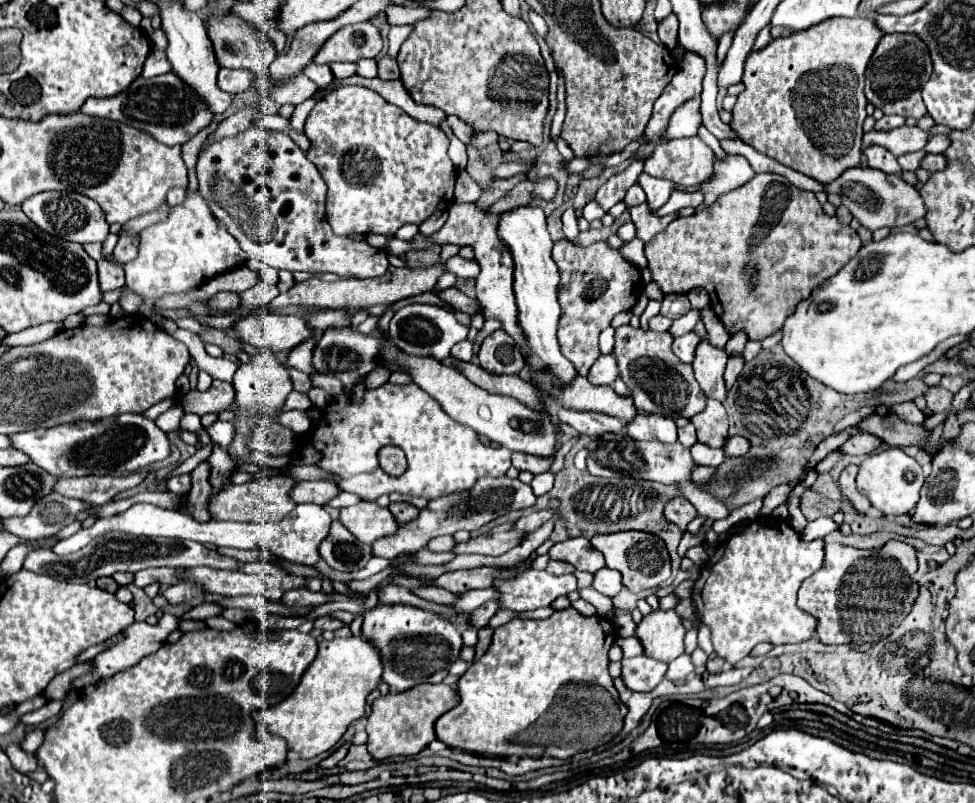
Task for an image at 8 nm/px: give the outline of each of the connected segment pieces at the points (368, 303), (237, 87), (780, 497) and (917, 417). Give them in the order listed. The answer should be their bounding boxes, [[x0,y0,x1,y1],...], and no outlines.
[[269,244,461,311],[219,69,255,93],[763,485,793,513],[889,403,925,423]]

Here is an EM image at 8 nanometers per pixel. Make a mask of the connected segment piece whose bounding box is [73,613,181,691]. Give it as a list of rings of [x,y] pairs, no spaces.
[[[165,613],[161,619],[159,619],[159,623],[157,625],[149,625],[149,623],[133,623],[133,625],[129,625],[123,633],[125,633],[125,639],[121,641],[121,643],[117,643],[115,647],[111,647],[111,649],[107,649],[107,651],[103,651],[103,653],[99,653],[95,659],[93,659],[93,671],[89,673],[89,675],[85,675],[85,677],[81,677],[81,679],[77,679],[75,683],[73,683],[73,689],[77,689],[77,691],[81,691],[85,685],[89,685],[89,683],[95,683],[95,681],[99,681],[99,679],[105,679],[105,677],[111,677],[111,675],[115,675],[117,671],[123,671],[123,669],[127,669],[127,667],[131,667],[131,665],[135,665],[141,657],[145,657],[145,655],[149,655],[149,653],[153,653],[153,651],[157,651],[163,643],[165,643],[165,639],[167,639],[167,635],[171,633],[171,631],[175,631],[175,629],[179,629],[179,617],[175,617],[175,615],[171,615],[171,613]]]

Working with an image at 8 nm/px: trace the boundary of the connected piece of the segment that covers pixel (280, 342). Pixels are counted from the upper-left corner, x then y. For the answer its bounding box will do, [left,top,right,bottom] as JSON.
[231,313,311,351]

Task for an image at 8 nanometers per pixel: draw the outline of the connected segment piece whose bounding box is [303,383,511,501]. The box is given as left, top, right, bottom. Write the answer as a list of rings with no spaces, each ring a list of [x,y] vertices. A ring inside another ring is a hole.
[[[385,383],[369,389],[359,403],[337,409],[329,403],[323,421],[303,439],[323,453],[319,467],[335,473],[335,483],[343,491],[361,495],[363,501],[375,501],[379,495],[399,493],[423,497],[427,501],[471,489],[481,477],[503,477],[511,467],[511,451],[485,445],[469,427],[453,421],[439,403],[415,383]],[[383,445],[397,445],[407,455],[407,471],[399,477],[383,473],[377,463],[377,451]]]

